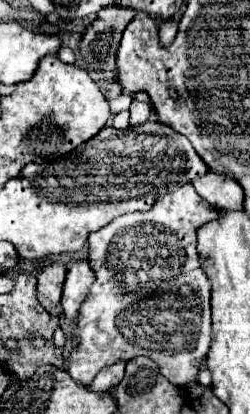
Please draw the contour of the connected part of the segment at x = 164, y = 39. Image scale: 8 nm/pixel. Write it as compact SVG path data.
M169 19L169 21L159 23L161 45L169 45L169 43L175 39L175 33L177 33L177 21L175 21L175 19Z

